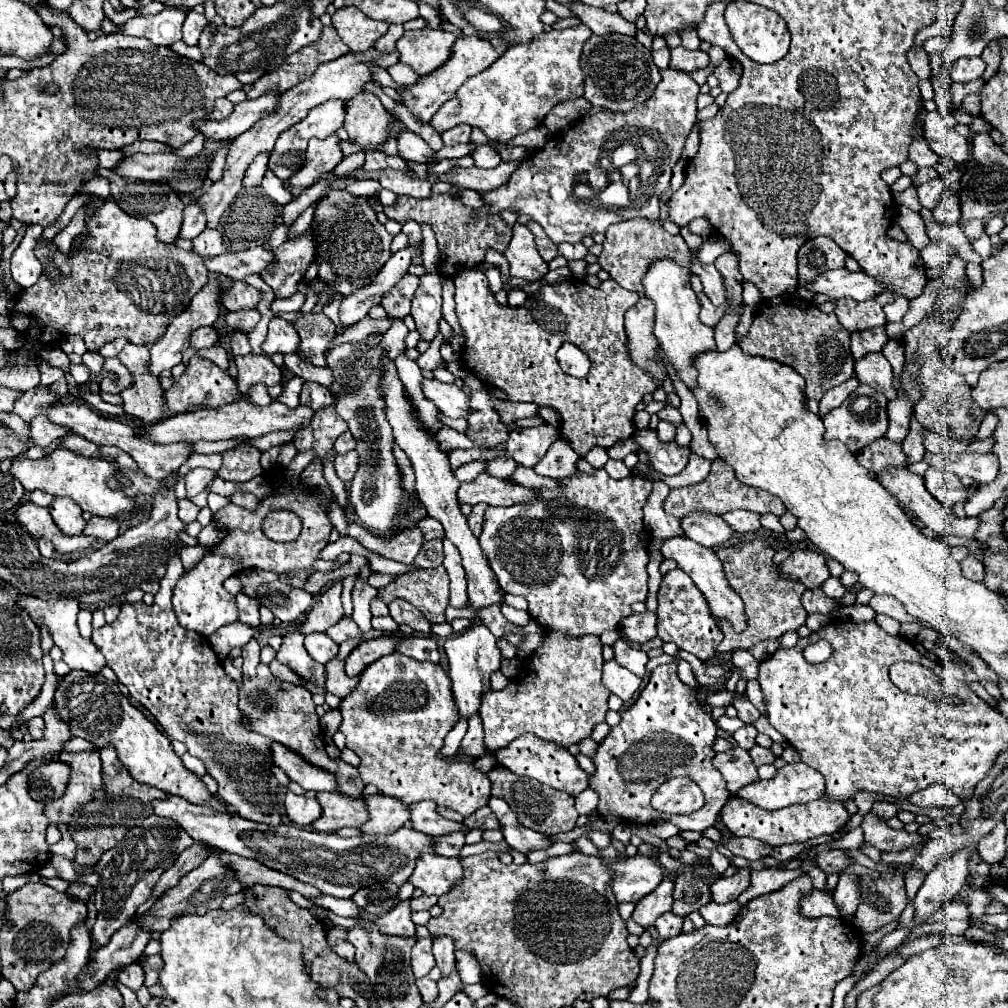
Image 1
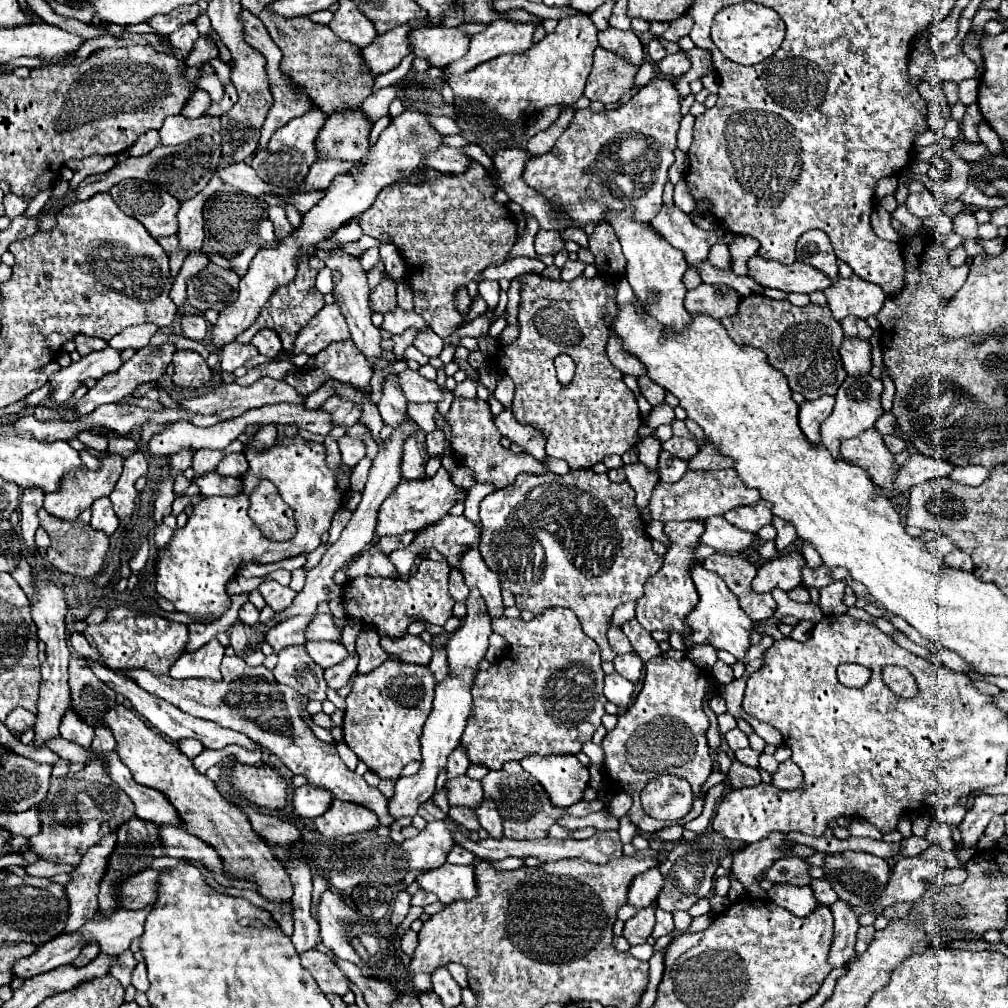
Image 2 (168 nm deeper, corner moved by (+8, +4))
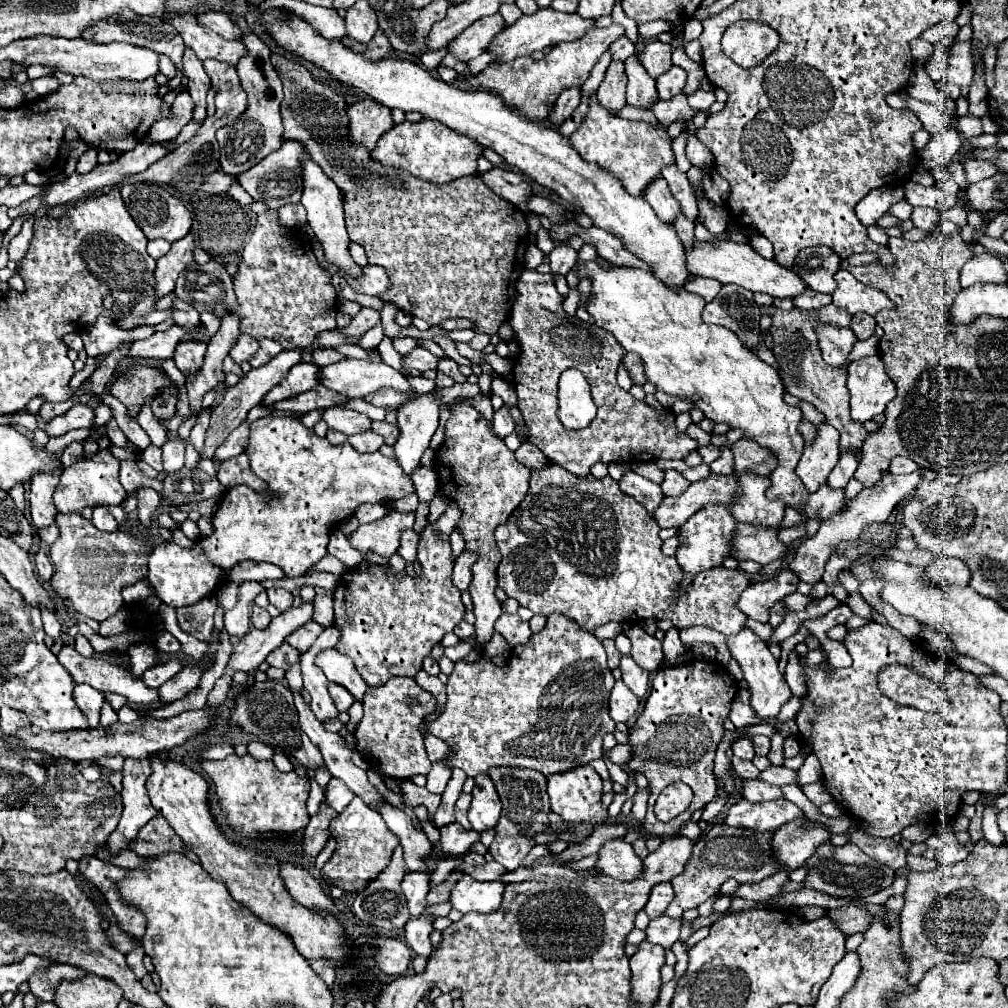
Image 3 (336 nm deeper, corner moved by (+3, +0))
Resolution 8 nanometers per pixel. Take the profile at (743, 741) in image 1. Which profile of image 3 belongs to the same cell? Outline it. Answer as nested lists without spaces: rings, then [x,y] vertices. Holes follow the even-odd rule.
[[[737,738],[737,740],[733,742],[731,750],[733,750],[733,754],[735,754],[737,758],[751,760],[751,758],[755,756],[755,750],[753,750],[753,742],[751,742],[751,738]]]

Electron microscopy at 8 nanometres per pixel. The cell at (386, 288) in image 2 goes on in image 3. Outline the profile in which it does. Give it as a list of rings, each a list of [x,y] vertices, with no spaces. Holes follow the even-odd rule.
[[[361,308],[361,312],[351,318],[351,324],[345,328],[345,334],[349,334],[349,338],[357,338],[357,334],[363,334],[365,330],[377,324],[379,324],[379,312],[375,308]]]

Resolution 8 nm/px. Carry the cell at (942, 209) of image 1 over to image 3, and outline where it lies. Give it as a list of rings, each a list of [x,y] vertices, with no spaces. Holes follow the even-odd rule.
[[[967,160],[963,164],[963,168],[965,168],[965,178],[967,178],[969,184],[979,182],[983,178],[989,178],[989,176],[993,176],[997,172],[997,168],[987,160]]]

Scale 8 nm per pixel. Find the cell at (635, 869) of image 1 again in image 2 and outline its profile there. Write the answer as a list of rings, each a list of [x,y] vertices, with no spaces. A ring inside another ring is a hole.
[[[652,868],[652,870],[636,876],[628,890],[628,904],[638,910],[652,906],[662,890],[662,884],[664,884],[664,878],[658,868]]]

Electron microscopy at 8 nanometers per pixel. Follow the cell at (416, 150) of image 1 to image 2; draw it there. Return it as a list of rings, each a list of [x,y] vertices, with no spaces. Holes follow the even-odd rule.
[[[440,146],[440,150],[426,156],[426,162],[430,168],[440,170],[442,174],[464,174],[474,160],[462,150]]]

